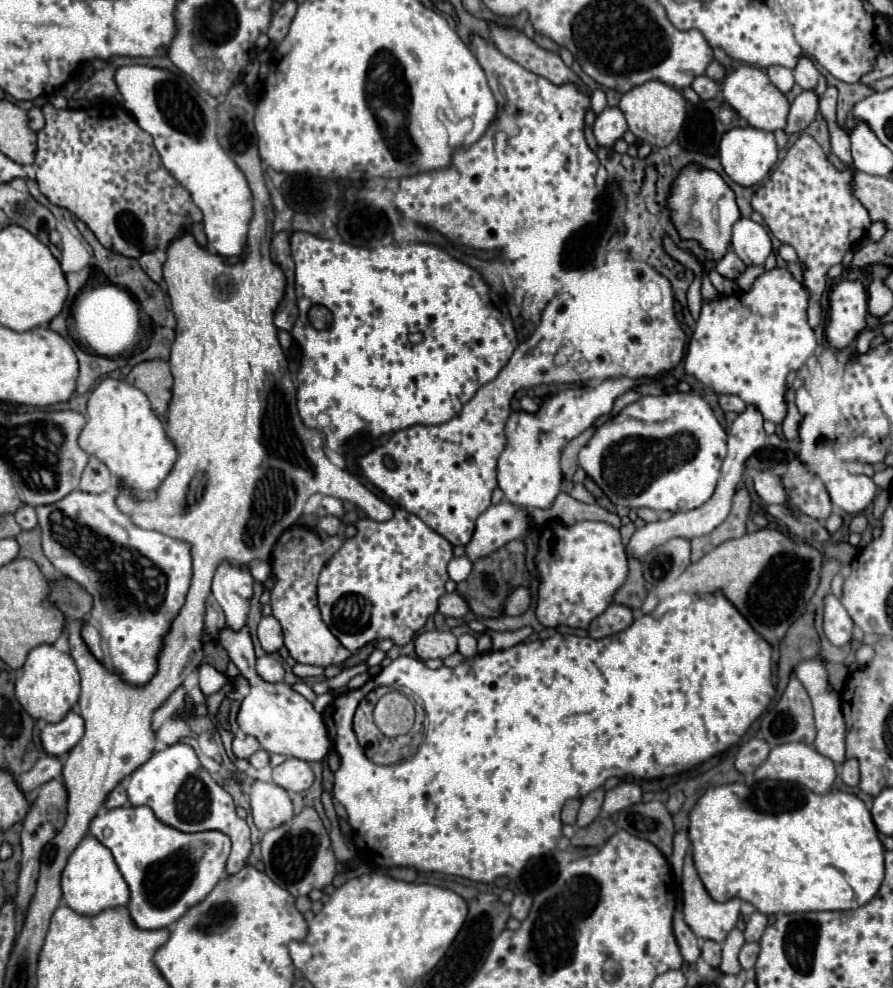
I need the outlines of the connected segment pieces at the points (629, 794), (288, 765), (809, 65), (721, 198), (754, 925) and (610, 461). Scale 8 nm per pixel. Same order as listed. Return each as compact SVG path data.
M620 783L618 787L610 789L604 797L604 803L602 803L602 811L612 815L612 813L618 813L634 803L640 803L642 801L642 789L640 785L636 783Z
M288 757L282 765L274 767L274 783L286 791L306 791L314 781L314 773L308 761Z
M802 57L802 59L798 61L798 67L794 69L794 77L796 77L796 83L798 83L804 91L814 91L820 73L818 73L816 65L814 65L808 57Z
M694 165L686 167L678 181L674 183L674 189L668 199L668 207L672 213L672 221L680 233L682 239L696 239L700 245L712 253L712 259L720 259L728 245L730 245L730 233L732 225L740 219L740 209L734 199L734 191L724 183L724 179L710 169L698 169Z
M754 911L750 921L746 923L746 931L744 931L746 941L760 941L766 925L768 925L768 915L764 915L760 911Z
M696 393L642 397L636 403L630 403L620 413L616 413L608 423L598 427L592 439L578 453L580 467L606 493L606 497L614 505L650 507L654 511L672 511L672 513L696 509L712 497L724 457L726 457L726 431L718 423L710 405Z

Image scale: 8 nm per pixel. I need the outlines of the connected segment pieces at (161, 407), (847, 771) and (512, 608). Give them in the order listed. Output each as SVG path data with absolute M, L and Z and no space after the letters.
M162 359L138 363L126 377L126 381L138 387L152 403L152 409L162 415L168 411L172 399L172 373L170 365Z
M846 759L842 763L842 773L840 773L842 781L850 787L856 787L858 785L858 779L860 779L860 773L858 773L858 759Z
M518 587L518 591L514 591L514 595L510 595L510 603L506 603L506 615L522 615L522 613L526 613L530 603L532 603L530 589Z

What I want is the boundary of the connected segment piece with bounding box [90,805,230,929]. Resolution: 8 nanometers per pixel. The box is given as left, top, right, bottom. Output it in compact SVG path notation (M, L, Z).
M150 807L108 809L92 819L90 833L104 843L130 887L128 911L142 929L162 929L176 923L194 903L200 903L224 877L230 837L222 831L184 833L156 819Z

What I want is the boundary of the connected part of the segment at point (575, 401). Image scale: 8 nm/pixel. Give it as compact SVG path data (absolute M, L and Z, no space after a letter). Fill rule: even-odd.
M606 379L592 389L568 389L548 397L540 411L530 415L516 411L506 423L508 445L498 459L498 487L510 503L526 507L550 507L560 493L562 473L560 473L560 453L568 441L586 431L600 415L608 415L614 407L616 397L632 391L636 385L648 383L650 379Z

